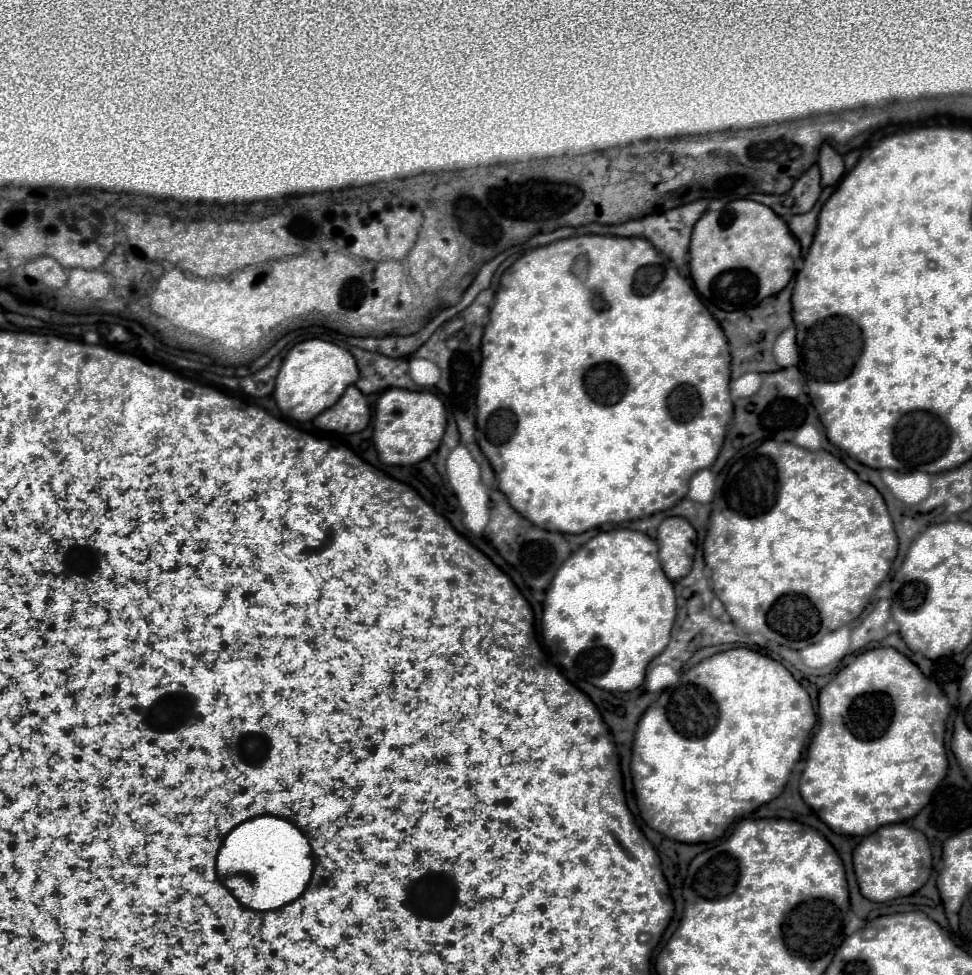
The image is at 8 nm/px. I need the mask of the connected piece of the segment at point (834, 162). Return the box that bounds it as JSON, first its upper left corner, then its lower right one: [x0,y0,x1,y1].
[818,144,844,186]

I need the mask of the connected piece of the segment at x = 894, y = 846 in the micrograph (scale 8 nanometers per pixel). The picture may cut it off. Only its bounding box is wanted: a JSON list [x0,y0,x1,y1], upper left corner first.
[854,824,932,902]

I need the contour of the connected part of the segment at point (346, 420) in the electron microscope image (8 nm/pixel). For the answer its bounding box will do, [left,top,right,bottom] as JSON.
[314,386,370,434]

